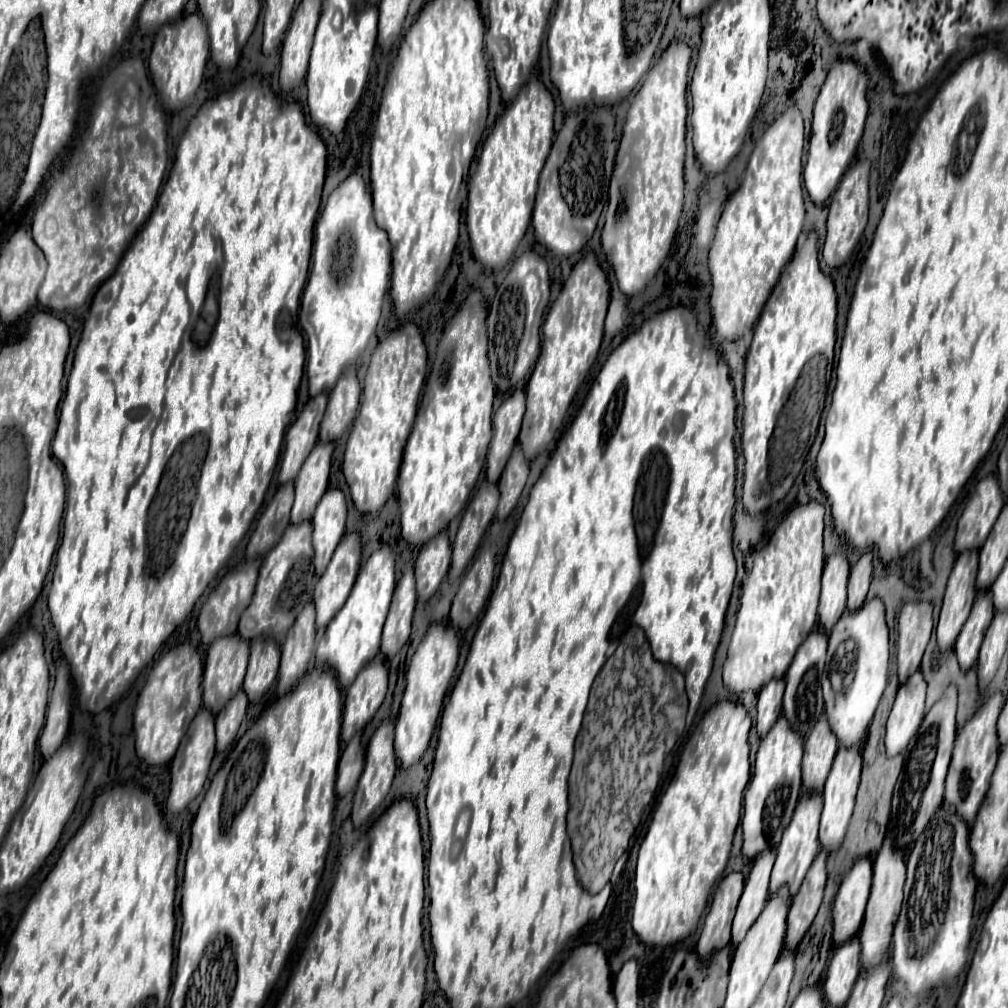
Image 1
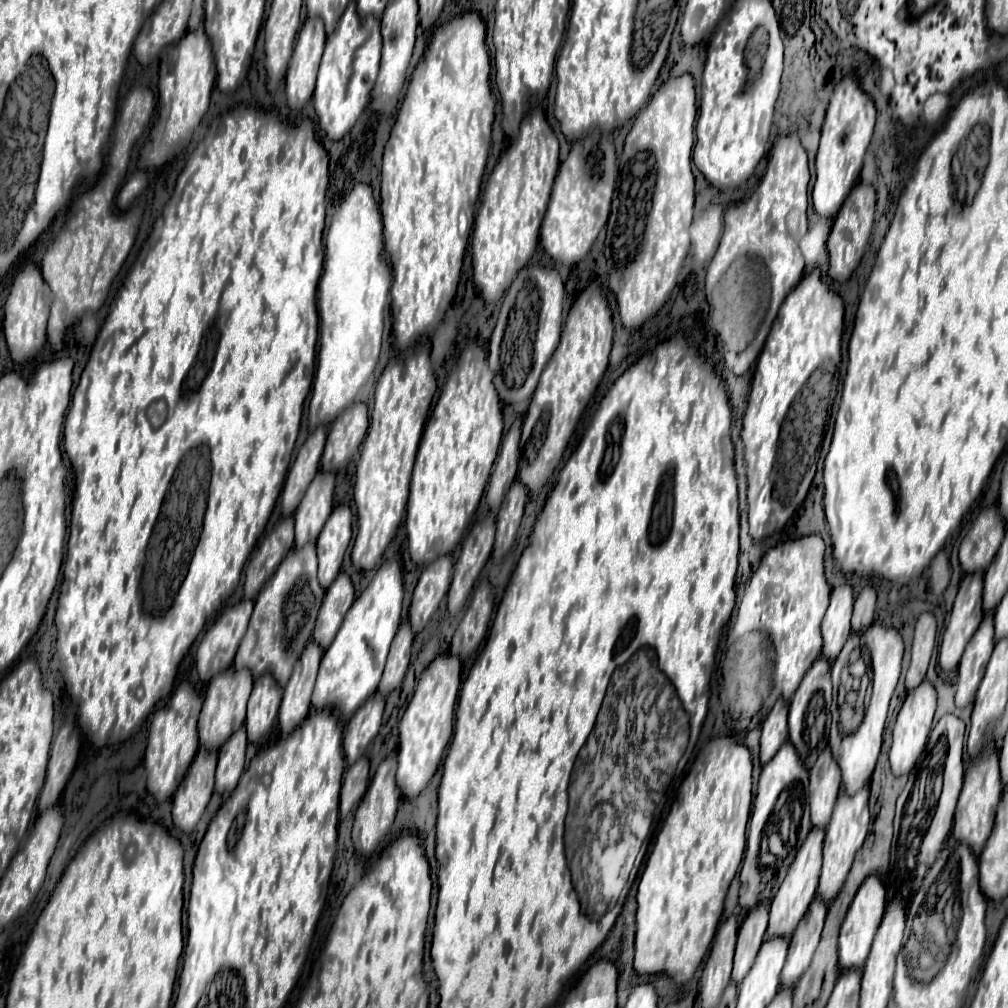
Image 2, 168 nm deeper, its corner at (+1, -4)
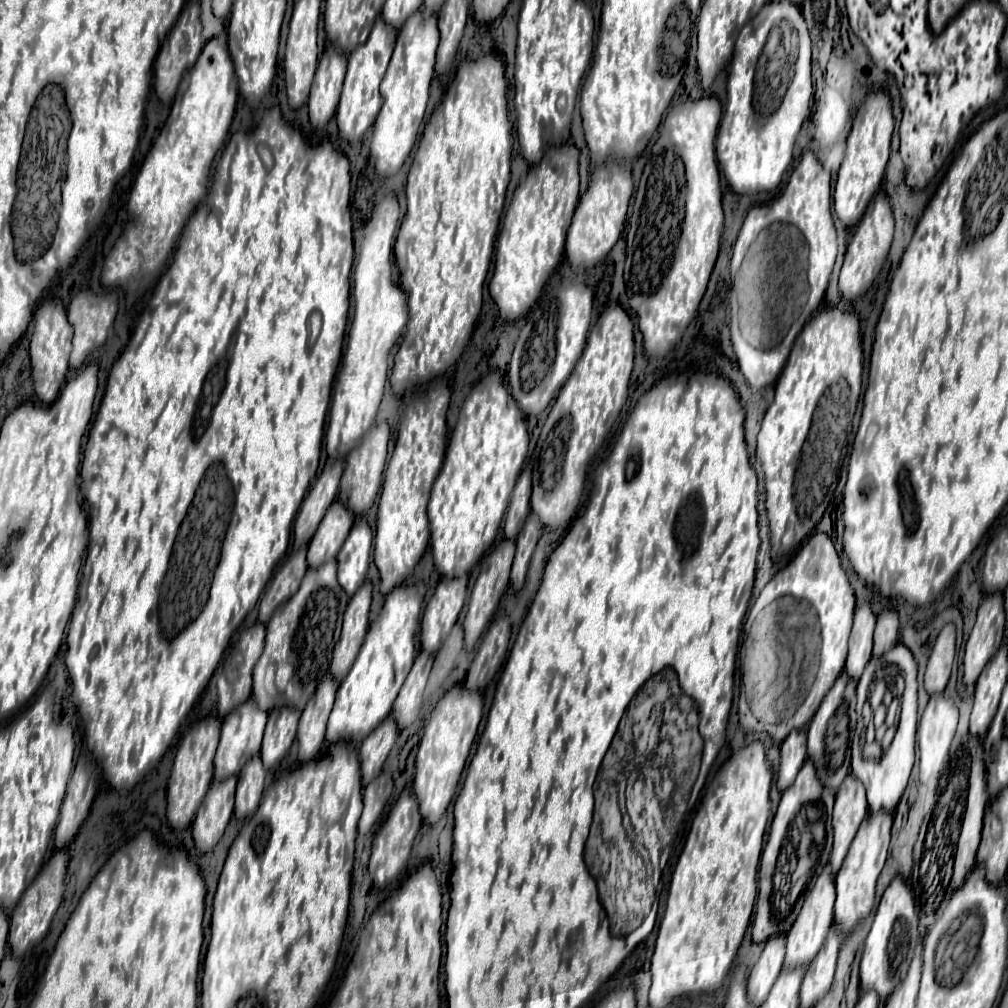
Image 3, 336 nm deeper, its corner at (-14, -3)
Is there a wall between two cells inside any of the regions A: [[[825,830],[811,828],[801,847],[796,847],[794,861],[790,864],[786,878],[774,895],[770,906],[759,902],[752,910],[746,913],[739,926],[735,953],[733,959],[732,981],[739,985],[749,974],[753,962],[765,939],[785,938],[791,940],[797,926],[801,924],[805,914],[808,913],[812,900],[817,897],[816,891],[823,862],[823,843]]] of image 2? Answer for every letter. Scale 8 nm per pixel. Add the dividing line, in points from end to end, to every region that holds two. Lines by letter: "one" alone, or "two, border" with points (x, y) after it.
A: two, border (769, 906), (768, 922), (766, 938)

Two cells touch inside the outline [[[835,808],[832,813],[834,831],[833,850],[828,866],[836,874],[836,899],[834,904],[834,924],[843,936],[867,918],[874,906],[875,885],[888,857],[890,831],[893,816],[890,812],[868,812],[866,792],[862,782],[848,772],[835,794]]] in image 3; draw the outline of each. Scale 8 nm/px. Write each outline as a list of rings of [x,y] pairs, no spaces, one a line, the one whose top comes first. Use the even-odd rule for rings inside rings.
[[[850,772],[847,773],[835,794],[834,806],[832,813],[833,850],[830,853],[828,866],[834,874],[837,874],[847,856],[847,850],[855,838],[859,825],[868,814],[864,785]]]
[[[880,811],[876,814],[868,812],[864,821],[859,825],[855,838],[847,850],[847,856],[836,874],[834,924],[840,928],[843,936],[848,935],[859,922],[865,920],[874,906],[875,885],[888,857],[893,816],[890,812]]]

